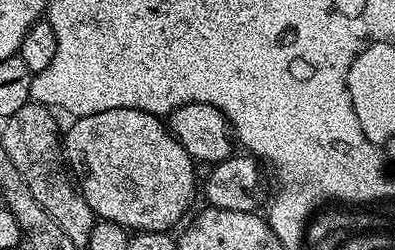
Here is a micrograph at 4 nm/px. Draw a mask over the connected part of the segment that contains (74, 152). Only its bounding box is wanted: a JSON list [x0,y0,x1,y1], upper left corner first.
[63,109,197,233]

